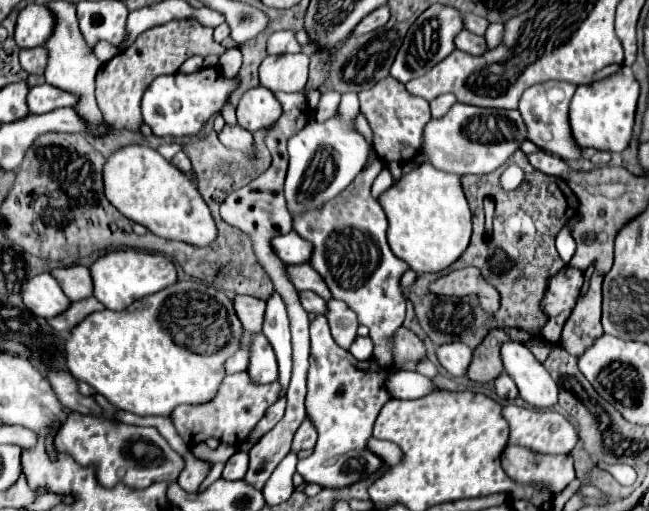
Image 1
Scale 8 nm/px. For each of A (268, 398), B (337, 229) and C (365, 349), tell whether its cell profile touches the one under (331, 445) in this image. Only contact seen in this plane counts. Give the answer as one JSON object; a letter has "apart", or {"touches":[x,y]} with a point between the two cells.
{"A":"apart","B":{"touches":[393,333]},"C":{"touches":[359,359]}}

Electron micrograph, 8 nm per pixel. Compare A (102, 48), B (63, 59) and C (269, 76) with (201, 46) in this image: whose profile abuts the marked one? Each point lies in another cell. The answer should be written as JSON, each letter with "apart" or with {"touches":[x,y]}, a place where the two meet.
{"A":{"touches":[111,57]},"B":{"touches":[98,100]},"C":"apart"}

